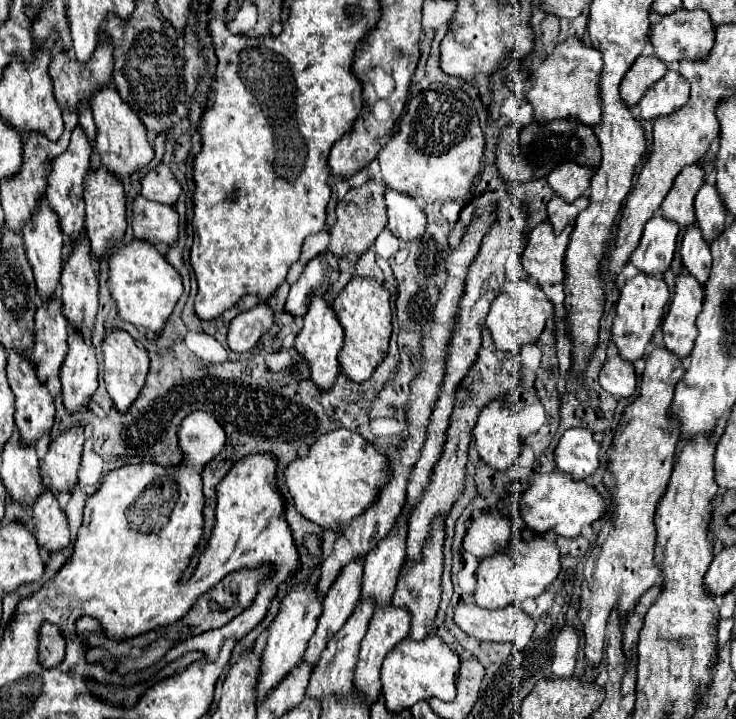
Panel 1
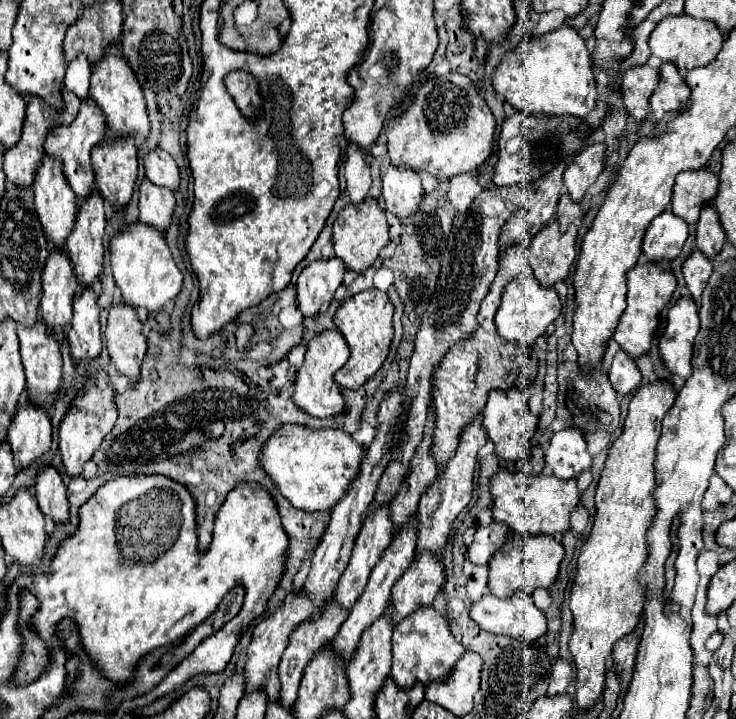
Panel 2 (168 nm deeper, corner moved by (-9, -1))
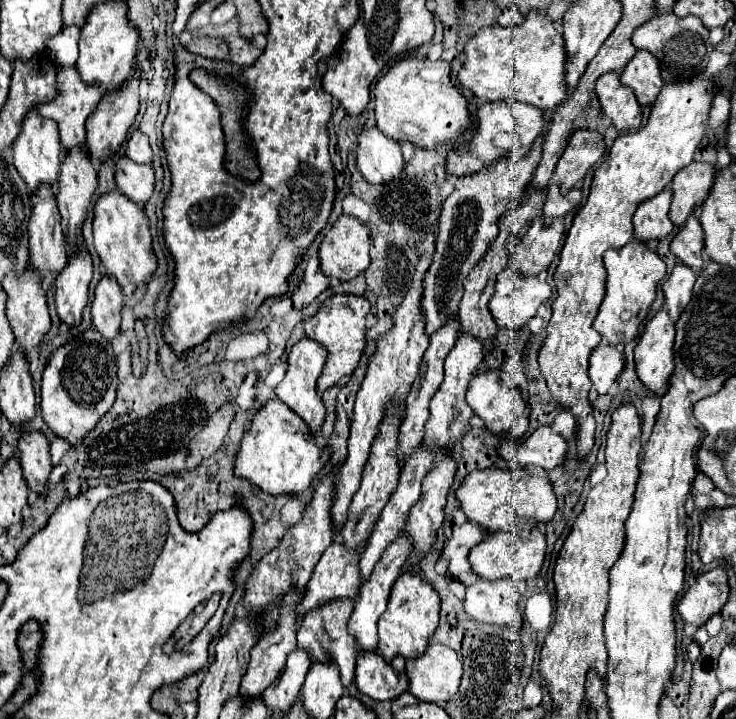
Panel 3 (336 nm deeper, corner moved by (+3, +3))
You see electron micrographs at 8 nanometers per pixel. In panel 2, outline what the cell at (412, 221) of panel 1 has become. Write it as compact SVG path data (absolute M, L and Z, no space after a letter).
M388 164L382 170L382 196L386 198L386 208L398 218L416 212L422 194L424 190L418 172L394 164Z

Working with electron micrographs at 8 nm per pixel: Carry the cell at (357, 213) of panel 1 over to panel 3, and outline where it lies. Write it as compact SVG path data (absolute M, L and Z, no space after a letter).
M342 214L320 244L320 270L346 282L370 264L370 230L358 218Z

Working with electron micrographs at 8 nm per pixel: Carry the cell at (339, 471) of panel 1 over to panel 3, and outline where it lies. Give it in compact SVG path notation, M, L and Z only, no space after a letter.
M270 400L252 420L252 428L244 432L240 442L240 452L236 456L234 474L250 480L260 490L282 496L282 494L302 494L310 488L318 472L330 462L332 450L328 446L318 446L312 432L308 432L304 420L296 416L280 400Z

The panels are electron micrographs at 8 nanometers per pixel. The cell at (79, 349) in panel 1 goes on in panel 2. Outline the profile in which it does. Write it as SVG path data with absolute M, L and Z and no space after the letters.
M86 286L76 298L74 298L74 318L70 322L68 342L70 352L76 362L82 362L86 358L94 358L102 350L102 338L100 338L100 308L98 308L98 296L92 290L92 286Z

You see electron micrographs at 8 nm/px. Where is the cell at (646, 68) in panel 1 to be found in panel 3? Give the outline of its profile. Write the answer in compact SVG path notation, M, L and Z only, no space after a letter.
M606 72L604 76L600 76L600 80L596 82L596 94L602 112L620 132L640 126L642 108L640 104L636 104L636 96L632 96L632 90L620 84L620 72Z

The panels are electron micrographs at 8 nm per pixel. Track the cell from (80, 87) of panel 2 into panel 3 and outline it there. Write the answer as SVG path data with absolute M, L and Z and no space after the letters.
M68 26L68 28L62 28L62 32L56 38L48 40L46 54L50 56L52 64L62 66L62 68L76 66L78 38L80 38L80 28L78 26Z

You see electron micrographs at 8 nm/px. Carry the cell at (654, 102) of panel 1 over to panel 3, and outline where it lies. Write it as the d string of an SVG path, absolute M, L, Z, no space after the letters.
M638 50L636 56L626 64L626 68L620 74L622 84L630 86L642 106L654 104L656 96L662 88L662 70L648 50Z

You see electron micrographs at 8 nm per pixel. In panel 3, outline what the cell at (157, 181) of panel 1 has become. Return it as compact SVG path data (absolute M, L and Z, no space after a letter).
M134 130L126 142L126 156L136 162L136 164L148 164L152 166L152 148L148 144L148 138L140 132L140 130Z

